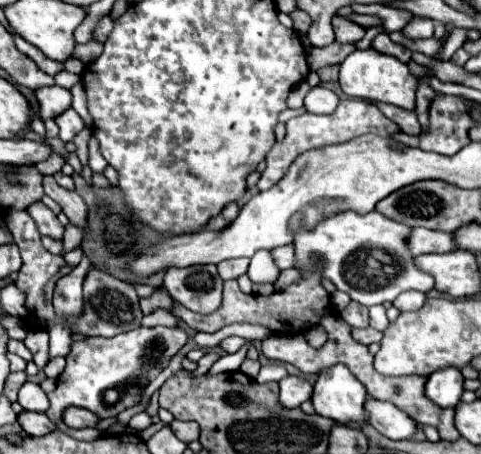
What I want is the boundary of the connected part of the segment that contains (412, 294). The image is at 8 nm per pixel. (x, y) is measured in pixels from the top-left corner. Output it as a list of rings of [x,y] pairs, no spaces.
[[[404,291],[402,295],[398,295],[394,299],[394,307],[398,311],[418,311],[426,301],[426,295],[422,295],[420,291]]]

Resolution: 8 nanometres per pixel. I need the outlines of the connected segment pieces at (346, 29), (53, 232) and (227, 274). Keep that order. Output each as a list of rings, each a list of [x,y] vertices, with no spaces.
[[[338,15],[332,19],[332,25],[334,25],[338,43],[358,43],[366,33],[360,25],[356,25],[344,17],[338,17]]]
[[[36,201],[30,209],[28,209],[30,217],[34,219],[40,235],[48,235],[54,241],[62,241],[64,237],[64,225],[58,221],[58,217],[40,201]]]
[[[228,259],[218,263],[218,273],[222,279],[238,279],[248,271],[250,259]]]

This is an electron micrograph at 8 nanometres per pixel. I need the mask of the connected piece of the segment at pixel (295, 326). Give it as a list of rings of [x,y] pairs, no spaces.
[[[304,271],[296,283],[292,283],[284,291],[276,291],[276,293],[272,293],[268,297],[262,297],[262,295],[244,295],[238,289],[236,281],[224,281],[224,301],[210,315],[192,313],[192,311],[188,311],[182,305],[174,305],[174,315],[178,319],[182,319],[188,327],[192,327],[196,331],[204,331],[204,333],[214,333],[220,327],[236,323],[236,321],[258,323],[258,325],[264,325],[264,327],[272,329],[274,333],[304,333],[308,327],[316,325],[320,321],[320,317],[326,315],[326,313],[332,313],[330,295],[322,287],[322,275],[318,275],[314,271],[312,273]]]

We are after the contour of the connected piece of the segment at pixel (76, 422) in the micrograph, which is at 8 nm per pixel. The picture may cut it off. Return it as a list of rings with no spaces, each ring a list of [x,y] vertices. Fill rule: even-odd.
[[[70,407],[68,411],[64,411],[62,421],[64,421],[68,427],[74,427],[74,429],[84,429],[84,427],[94,427],[100,419],[98,419],[92,411],[88,411],[88,409]]]

